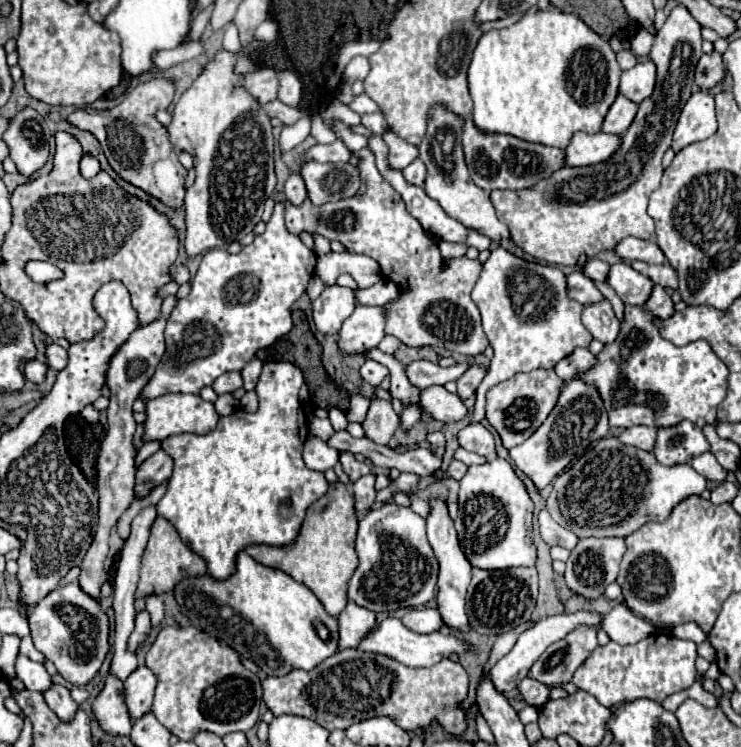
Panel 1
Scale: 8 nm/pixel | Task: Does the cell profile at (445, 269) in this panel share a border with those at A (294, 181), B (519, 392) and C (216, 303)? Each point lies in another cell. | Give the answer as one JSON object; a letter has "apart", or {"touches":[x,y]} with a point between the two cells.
{"A":{"touches":[294,205]},"B":"apart","C":{"touches":[285,221]}}

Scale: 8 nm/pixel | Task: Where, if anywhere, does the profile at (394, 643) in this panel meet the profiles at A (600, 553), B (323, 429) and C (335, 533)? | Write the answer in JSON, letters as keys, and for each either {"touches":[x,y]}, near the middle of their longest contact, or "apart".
{"A":"apart","B":"apart","C":"apart"}

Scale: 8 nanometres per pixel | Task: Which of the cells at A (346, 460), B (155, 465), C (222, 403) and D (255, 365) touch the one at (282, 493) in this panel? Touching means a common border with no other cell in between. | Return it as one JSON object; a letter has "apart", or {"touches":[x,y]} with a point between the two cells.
{"A":"apart","B":{"touches":[171,459]},"C":{"touches":[231,412]},"D":{"touches":[258,377]}}

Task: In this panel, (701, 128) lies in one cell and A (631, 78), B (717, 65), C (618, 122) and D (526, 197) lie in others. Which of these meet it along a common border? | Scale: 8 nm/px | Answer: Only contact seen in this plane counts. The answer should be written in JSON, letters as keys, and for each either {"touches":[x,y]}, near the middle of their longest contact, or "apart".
{"A":"apart","B":{"touches":[702,89]},"C":"apart","D":{"touches":[679,116]}}

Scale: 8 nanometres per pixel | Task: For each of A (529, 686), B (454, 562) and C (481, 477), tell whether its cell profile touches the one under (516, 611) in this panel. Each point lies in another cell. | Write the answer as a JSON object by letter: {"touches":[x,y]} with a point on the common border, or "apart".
{"A":"apart","B":{"touches":[465,599]},"C":{"touches":[503,568]}}

